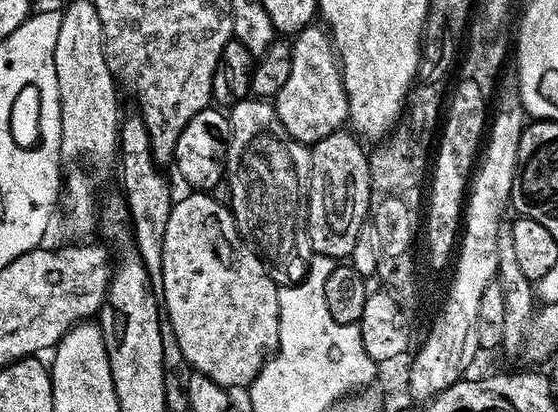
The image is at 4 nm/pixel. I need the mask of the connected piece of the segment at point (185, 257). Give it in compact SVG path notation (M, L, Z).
M188 192L181 202L180 199L173 201L170 221L166 223L166 240L162 243L162 280L164 281L162 306L166 311L166 320L174 328L174 336L178 336L178 348L182 348L182 356L186 356L195 373L205 374L210 380L225 388L233 388L232 386L248 388L265 362L275 355L279 348L279 292L276 281L268 275L264 261L240 235L240 229L236 227L231 209L212 197L216 196L208 192Z

